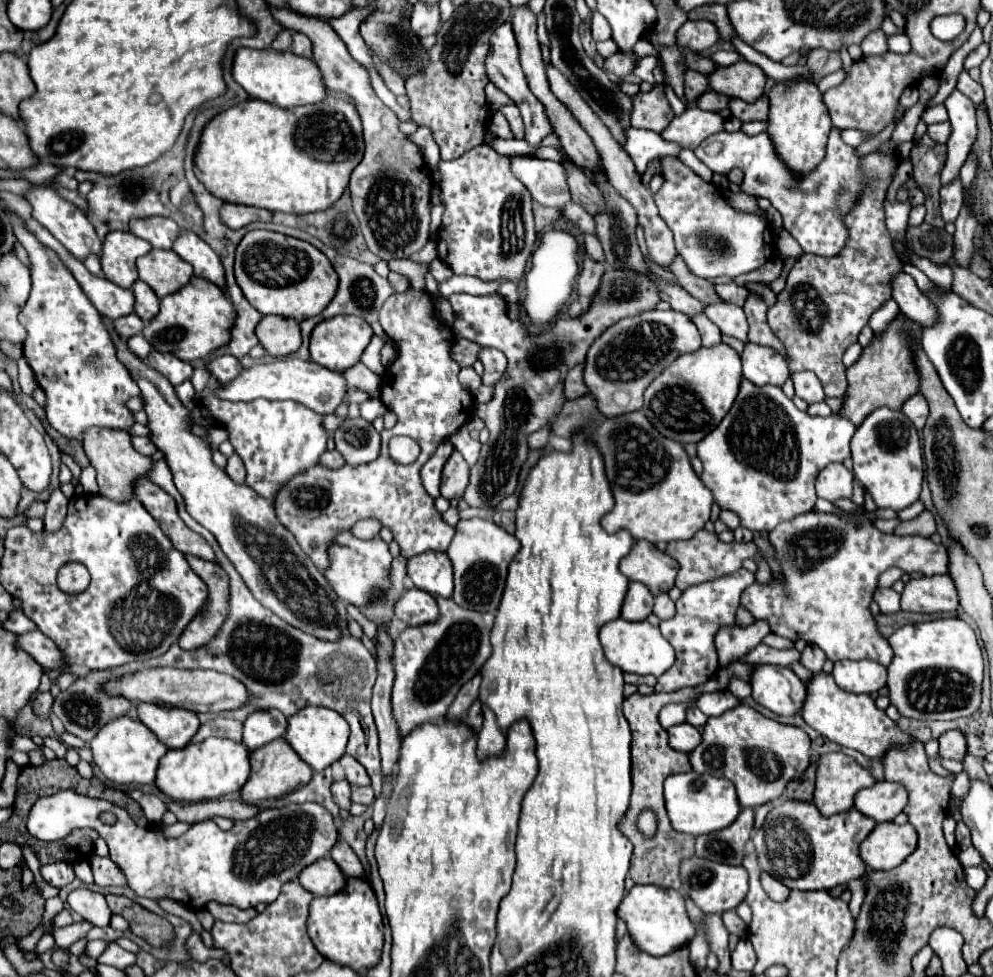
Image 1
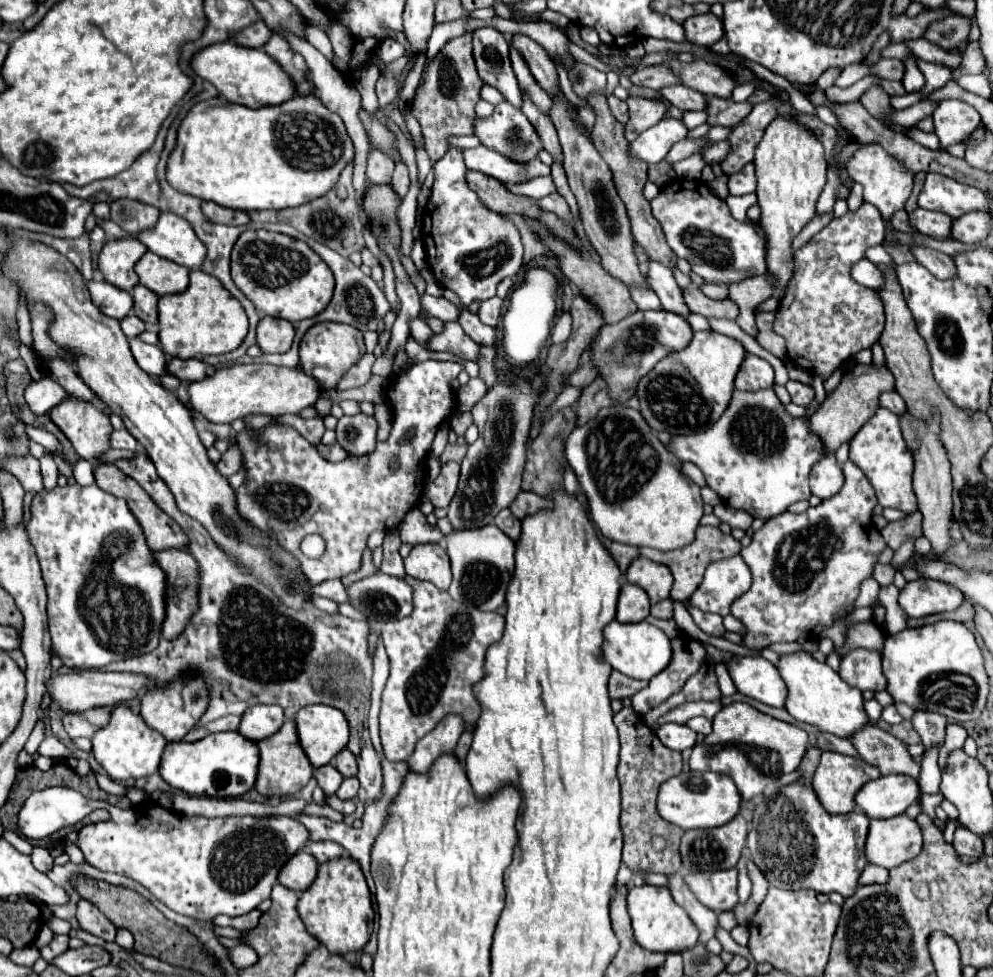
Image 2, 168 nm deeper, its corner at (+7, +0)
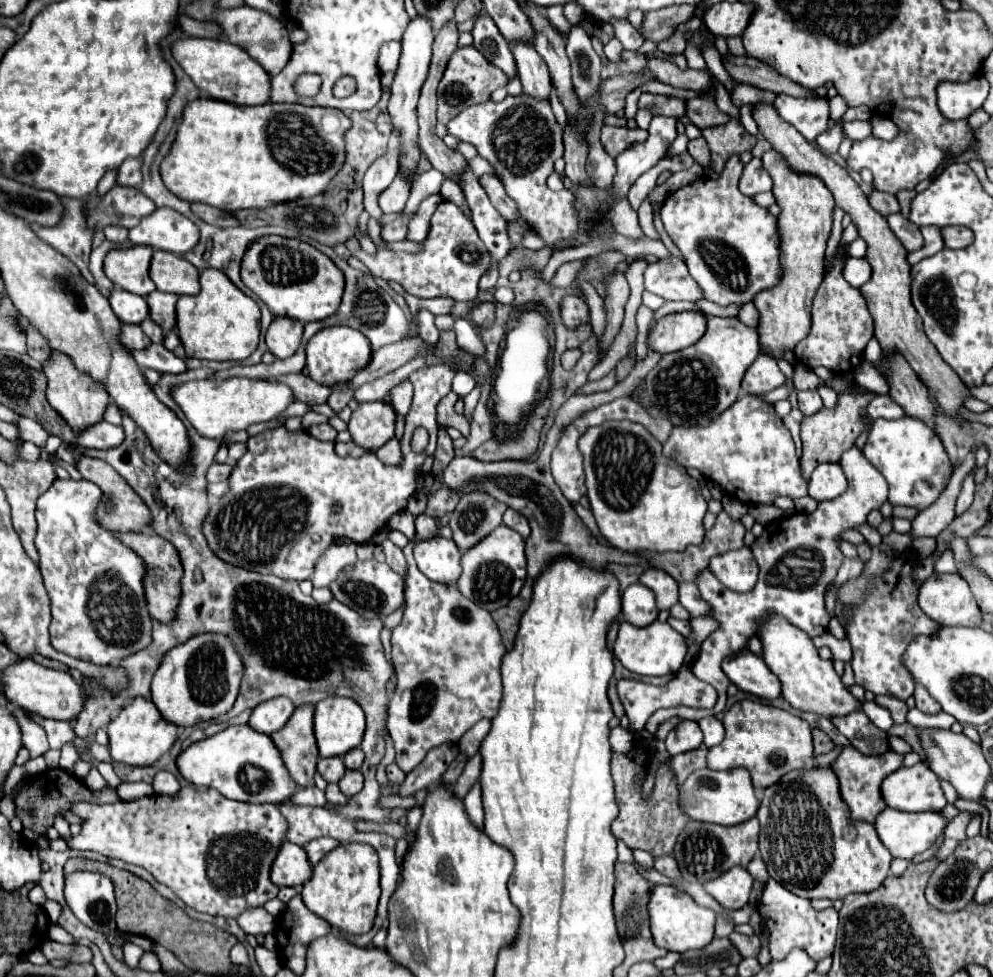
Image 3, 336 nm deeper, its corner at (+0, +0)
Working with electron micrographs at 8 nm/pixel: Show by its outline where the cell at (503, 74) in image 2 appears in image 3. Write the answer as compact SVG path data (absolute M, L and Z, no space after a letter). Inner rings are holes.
M477 18L475 26L473 26L473 46L485 58L489 58L489 62L493 66L501 68L509 80L513 80L517 76L511 46L509 46L509 42L505 42L505 38L501 38L501 32L497 30L497 26L491 18Z

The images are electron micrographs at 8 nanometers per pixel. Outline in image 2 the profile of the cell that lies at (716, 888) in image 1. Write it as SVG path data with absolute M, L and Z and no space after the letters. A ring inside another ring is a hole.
M736 868L716 870L716 872L694 872L694 874L688 874L684 880L688 888L694 892L694 896L714 912L732 910L738 904ZM722 906L732 906L732 908L722 908Z

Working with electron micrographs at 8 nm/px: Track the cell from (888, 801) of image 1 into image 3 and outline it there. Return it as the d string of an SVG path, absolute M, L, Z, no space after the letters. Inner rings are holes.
M923 762L889 774L881 784L881 796L889 808L901 812L939 812L947 804L939 778Z

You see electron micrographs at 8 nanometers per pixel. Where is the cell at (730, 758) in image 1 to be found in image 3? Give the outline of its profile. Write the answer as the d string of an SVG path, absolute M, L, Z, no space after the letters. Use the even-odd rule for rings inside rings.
M741 700L733 704L723 718L725 740L707 752L707 768L729 770L747 768L757 790L765 790L779 782L791 770L803 770L813 756L811 726L781 708L767 706L755 700Z

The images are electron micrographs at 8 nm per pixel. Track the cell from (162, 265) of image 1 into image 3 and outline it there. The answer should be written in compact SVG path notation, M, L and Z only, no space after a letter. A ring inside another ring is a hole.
M155 250L149 276L161 292L199 294L199 270L185 258L177 258L177 254Z

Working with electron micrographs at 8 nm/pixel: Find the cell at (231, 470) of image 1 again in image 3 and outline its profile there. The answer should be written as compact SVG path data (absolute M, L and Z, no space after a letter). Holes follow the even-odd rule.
M215 462L207 470L207 480L209 482L225 482L231 476L231 470L233 470L233 466L229 466L229 464L217 464Z

